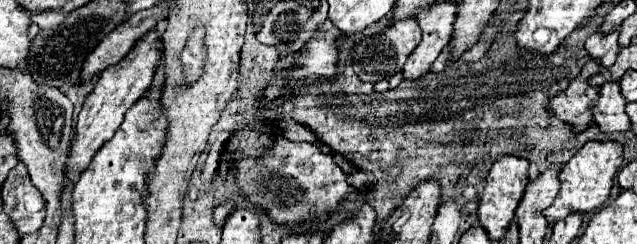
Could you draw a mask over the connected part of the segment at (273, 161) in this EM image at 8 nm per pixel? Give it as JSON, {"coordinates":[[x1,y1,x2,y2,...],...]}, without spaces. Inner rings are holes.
{"coordinates":[[279,136,273,146,265,152,263,158,243,158,233,164,233,172,237,176,237,184,241,188,241,194,251,200,255,206,261,206,277,224,297,224,313,218,321,218,329,214,339,200,347,194,353,192,355,188,347,184,343,170,333,162,331,154,323,154,317,144,309,142,291,142,285,136]]}

